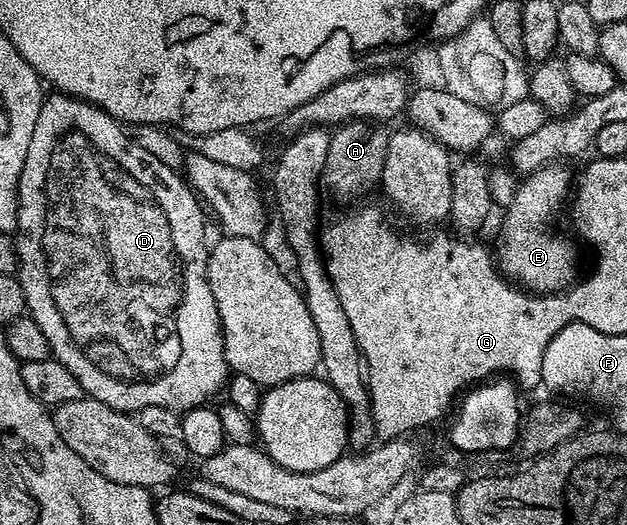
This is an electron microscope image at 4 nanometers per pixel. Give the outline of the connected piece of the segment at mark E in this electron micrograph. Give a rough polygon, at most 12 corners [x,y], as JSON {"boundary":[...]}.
{"boundary":[[566,165],[520,181],[497,266],[536,295],[576,281],[575,246],[551,231],[573,190]]}

